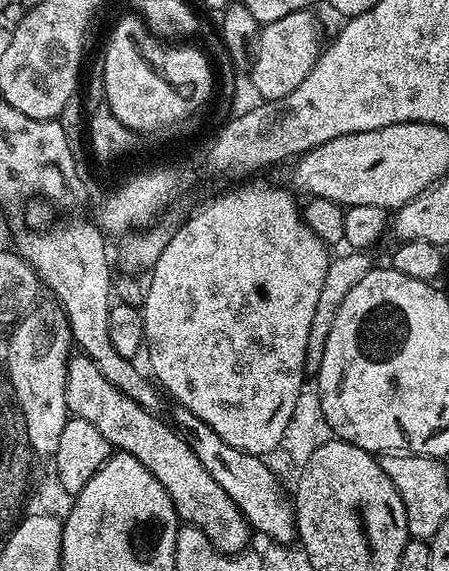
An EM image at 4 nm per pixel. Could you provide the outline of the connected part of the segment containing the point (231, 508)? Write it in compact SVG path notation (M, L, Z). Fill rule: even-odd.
M71 356L66 376L66 408L73 416L88 419L88 423L92 423L92 427L96 427L96 431L100 431L115 450L140 459L140 463L156 475L160 487L164 487L164 491L168 491L168 499L172 499L179 522L204 531L204 535L222 553L241 553L249 546L246 544L252 538L252 530L240 507L236 507L224 492L224 487L204 471L204 463L196 459L196 451L192 451L186 438L169 424L166 426L157 414L144 411L140 403L132 403L128 395L116 391L88 356Z

